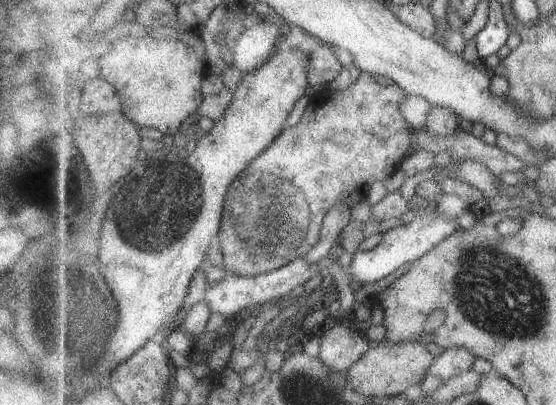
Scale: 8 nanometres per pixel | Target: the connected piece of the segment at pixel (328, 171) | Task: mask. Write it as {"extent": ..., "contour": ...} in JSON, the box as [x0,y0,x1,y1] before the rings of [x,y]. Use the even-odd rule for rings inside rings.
{"extent":[219,72,525,276],"contour":[[[362,72],[346,89],[331,91],[331,95],[320,97],[319,101],[310,95],[307,109],[297,124],[286,127],[278,139],[256,157],[230,187],[219,233],[221,267],[236,276],[261,276],[305,257],[321,239],[322,225],[331,205],[345,204],[353,207],[361,203],[375,183],[392,176],[396,170],[401,169],[406,158],[418,151],[425,150],[434,154],[447,151],[453,162],[483,162],[498,178],[503,173],[521,173],[525,169],[525,163],[519,157],[495,144],[484,143],[465,129],[457,128],[446,136],[436,136],[426,127],[415,131],[400,108],[407,95],[395,82],[381,85],[373,79],[373,74],[367,72]]]}

